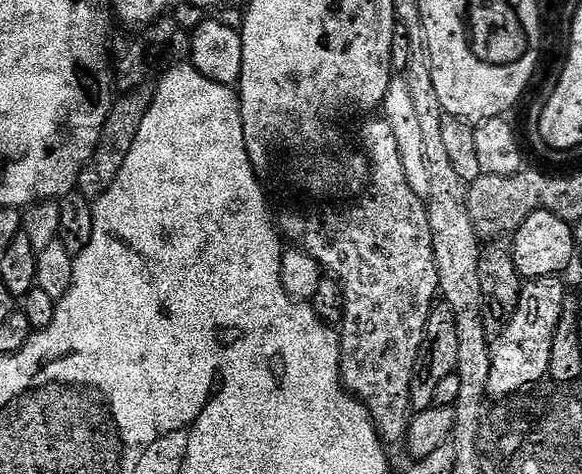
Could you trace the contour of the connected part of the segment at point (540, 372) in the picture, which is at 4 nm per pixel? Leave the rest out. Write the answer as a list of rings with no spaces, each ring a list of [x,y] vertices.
[[[544,276],[540,280],[527,281],[520,289],[520,301],[516,307],[516,313],[508,317],[503,325],[504,333],[500,336],[500,341],[495,341],[492,348],[492,361],[495,367],[492,370],[492,391],[499,395],[505,392],[520,392],[522,384],[530,382],[538,382],[548,376],[548,363],[550,362],[550,346],[554,346],[554,330],[558,326],[558,322],[562,318],[562,310],[564,309],[564,301],[566,293],[564,293],[563,279],[554,276]]]

